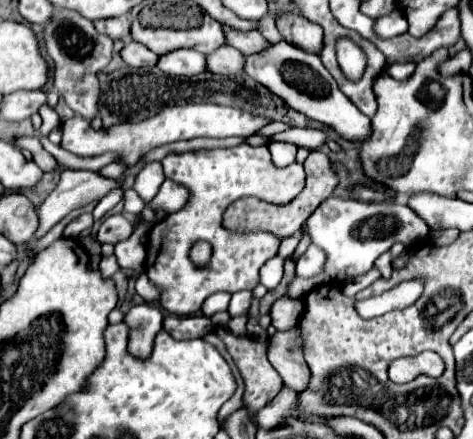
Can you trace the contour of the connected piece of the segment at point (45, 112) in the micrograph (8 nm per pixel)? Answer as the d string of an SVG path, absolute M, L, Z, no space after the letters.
M43 104L43 108L39 108L39 114L41 114L41 118L43 118L43 124L41 124L39 132L41 132L43 136L47 136L47 134L57 126L59 116L57 116L57 112L55 112L49 104Z

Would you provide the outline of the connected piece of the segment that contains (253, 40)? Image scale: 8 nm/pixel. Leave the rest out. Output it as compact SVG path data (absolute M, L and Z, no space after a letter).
M223 24L223 34L225 34L225 42L229 46L237 48L239 52L243 52L245 56L247 54L255 54L255 52L263 50L263 46L269 44L269 42L265 42L265 38L257 30L243 32L243 30L233 30L233 28Z

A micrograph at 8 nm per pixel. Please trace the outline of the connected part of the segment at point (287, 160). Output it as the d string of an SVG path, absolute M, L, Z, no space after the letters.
M269 142L269 152L271 152L271 162L277 168L281 168L281 166L289 166L295 162L297 146L289 142Z

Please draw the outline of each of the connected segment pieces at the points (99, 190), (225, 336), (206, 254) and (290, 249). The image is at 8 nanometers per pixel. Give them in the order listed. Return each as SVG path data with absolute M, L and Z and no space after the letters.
M61 170L61 180L57 188L39 206L39 228L31 242L41 240L59 220L63 220L71 210L81 208L93 200L101 200L109 190L119 188L117 180L99 176L97 172L85 170Z
M221 326L215 328L215 334L223 340L223 344L225 344L227 352L233 356L233 360L235 360L235 354L237 354L237 368L239 368L239 374L243 376L243 384L245 384L243 406L247 408L247 412L249 412L249 416L253 420L257 416L257 412L265 404L269 404L279 394L279 390L283 388L283 380L279 378L277 370L271 366L271 362L267 358L267 340L263 340L263 338L257 340L253 336L249 336L249 338L247 336L235 336L235 334L231 334L229 330L225 330Z
M203 240L195 242L195 244L191 246L189 258L191 258L191 262L193 262L197 268L205 268L205 266L209 264L209 260L211 260L211 246L209 246L207 242L203 242Z
M293 234L291 238L283 238L281 240L281 246L279 246L279 256L281 258L289 258L293 252L295 252L295 248L297 248L297 244L299 244L299 234Z

